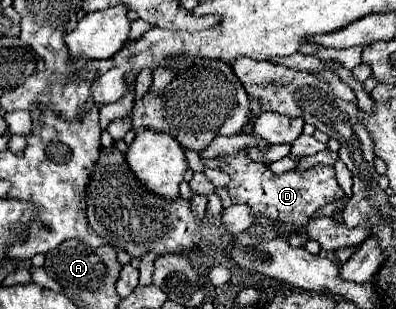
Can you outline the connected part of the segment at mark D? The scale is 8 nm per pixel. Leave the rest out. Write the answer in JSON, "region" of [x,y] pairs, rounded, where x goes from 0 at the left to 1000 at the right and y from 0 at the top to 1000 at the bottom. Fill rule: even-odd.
{"region":[[[614,485],[598,492],[593,505],[558,505],[553,518],[558,550],[568,550],[583,570],[578,628],[588,660],[629,660],[649,699],[694,706],[730,731],[765,731],[780,712],[780,699],[790,699],[806,673],[821,667],[821,654],[841,654],[866,634],[866,615],[846,583],[841,537],[806,531],[770,557],[735,550],[699,570],[679,557],[669,531],[629,518]]]}

